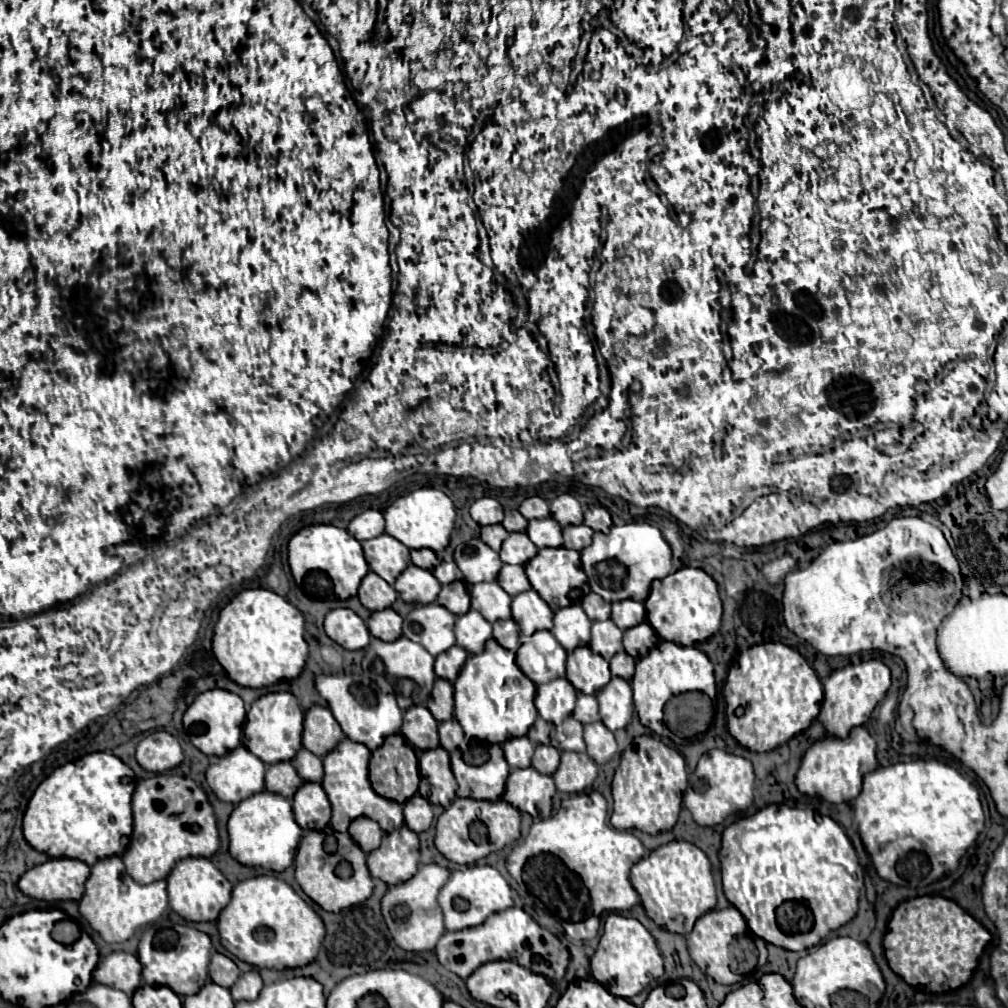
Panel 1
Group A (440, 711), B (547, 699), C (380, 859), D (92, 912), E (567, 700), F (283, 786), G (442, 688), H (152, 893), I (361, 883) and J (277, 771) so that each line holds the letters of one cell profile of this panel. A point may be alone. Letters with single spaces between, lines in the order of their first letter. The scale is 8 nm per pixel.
A G
B E
C
D H
F J
I

